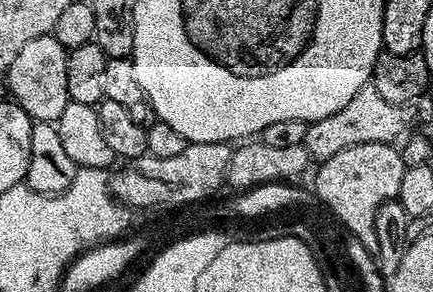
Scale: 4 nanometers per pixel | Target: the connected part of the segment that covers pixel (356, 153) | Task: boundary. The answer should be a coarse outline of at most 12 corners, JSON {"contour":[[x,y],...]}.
{"contour":[[391,143],[317,167],[322,206],[377,255],[375,218],[405,170]]}

